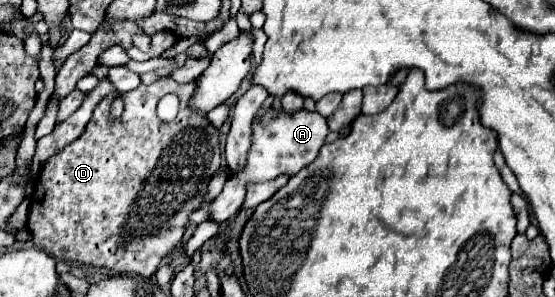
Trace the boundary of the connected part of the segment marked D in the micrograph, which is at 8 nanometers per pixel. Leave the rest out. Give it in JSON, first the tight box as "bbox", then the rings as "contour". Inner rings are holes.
{"bbox":[27,78,221,280],"contour":[[[159,78],[149,86],[141,84],[139,88],[121,94],[125,102],[121,118],[109,116],[113,94],[103,98],[85,126],[85,132],[61,152],[53,154],[41,168],[39,180],[35,180],[27,220],[33,246],[65,262],[71,260],[95,268],[111,268],[115,272],[139,274],[149,280],[157,272],[161,260],[181,242],[191,212],[199,208],[211,176],[221,168],[219,130],[189,106],[195,88],[197,82],[177,84],[173,78]],[[167,92],[177,94],[181,100],[181,110],[171,122],[159,120],[155,112],[157,102]]]}

